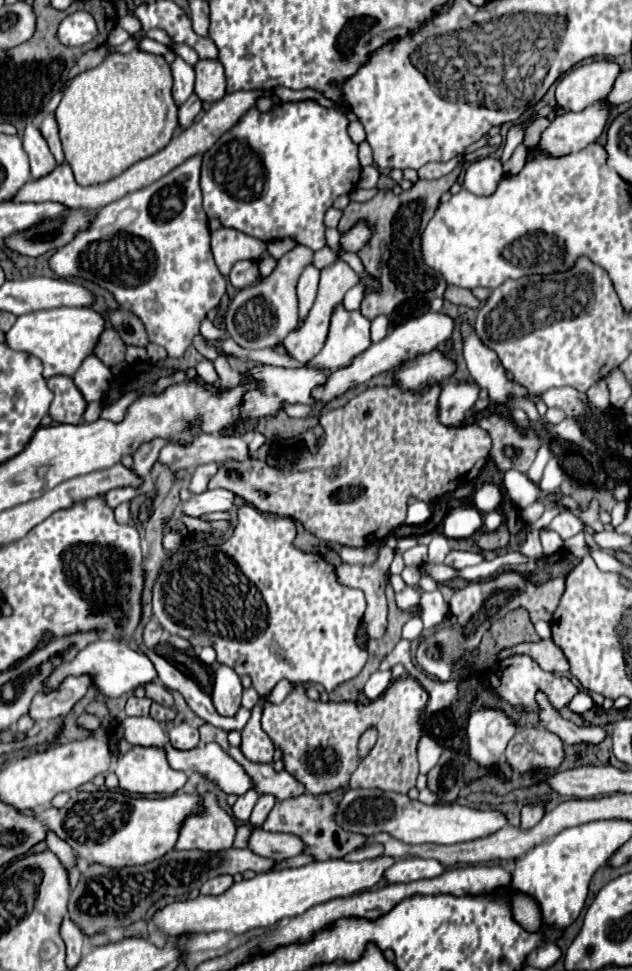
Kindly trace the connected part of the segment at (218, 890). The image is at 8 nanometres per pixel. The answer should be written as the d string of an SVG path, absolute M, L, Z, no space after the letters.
M224 874L224 876L216 876L212 880L208 880L202 888L200 888L200 894L210 894L210 896L216 896L216 894L222 894L226 892L230 886L232 886L232 876Z

